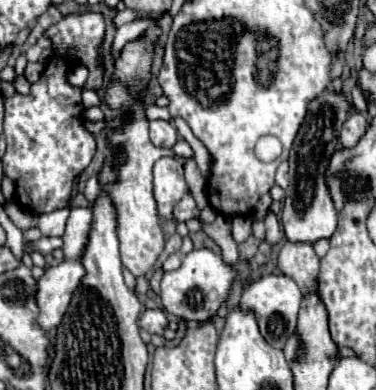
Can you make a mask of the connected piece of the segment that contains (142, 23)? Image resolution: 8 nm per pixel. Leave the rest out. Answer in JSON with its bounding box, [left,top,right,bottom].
[110,19,148,55]

